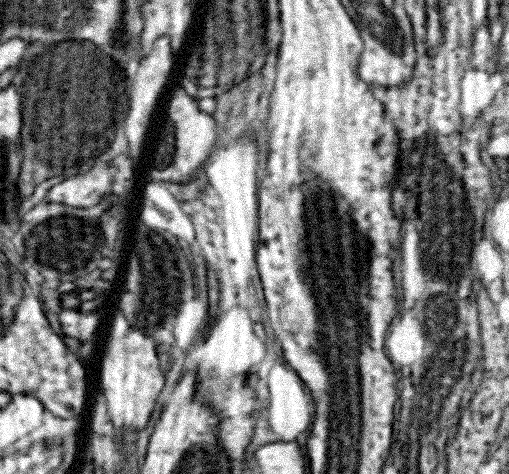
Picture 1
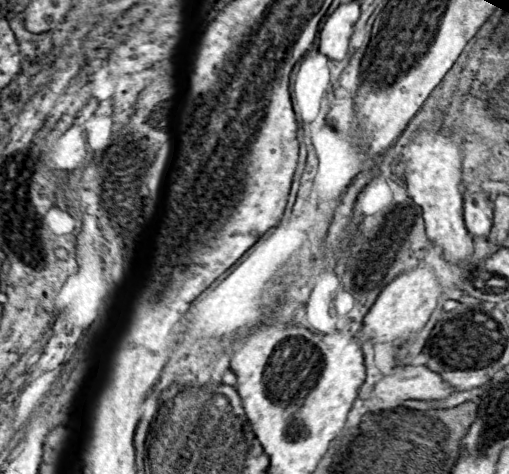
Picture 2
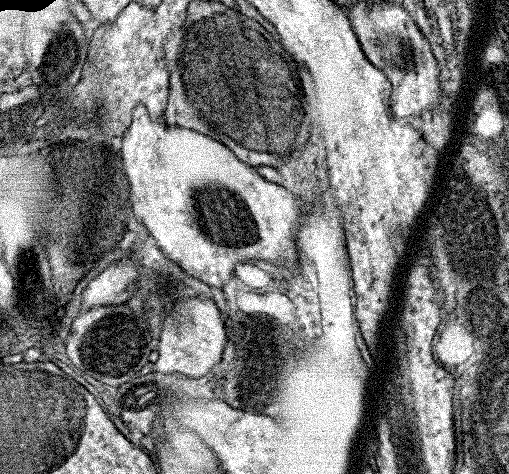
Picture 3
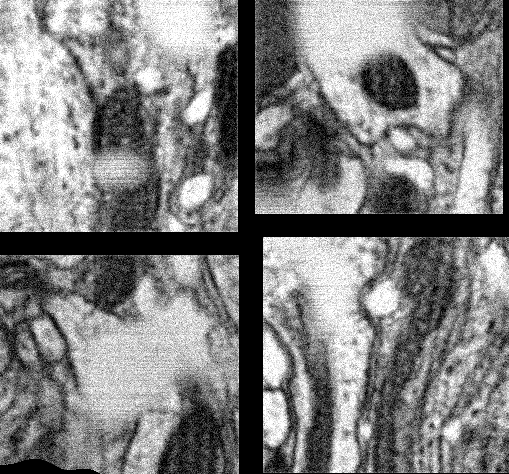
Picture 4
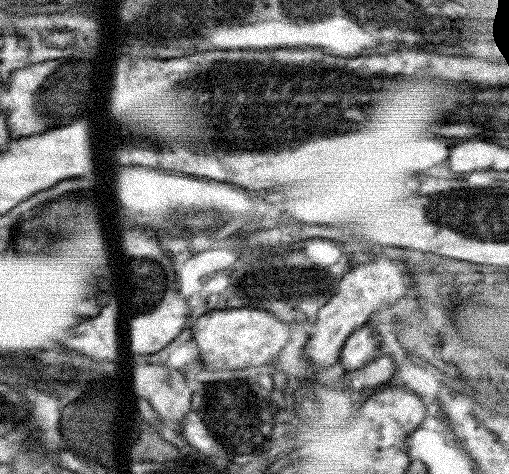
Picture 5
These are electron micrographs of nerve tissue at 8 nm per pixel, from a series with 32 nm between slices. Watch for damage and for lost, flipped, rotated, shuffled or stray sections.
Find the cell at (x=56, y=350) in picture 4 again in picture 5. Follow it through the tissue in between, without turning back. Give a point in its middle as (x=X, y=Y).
(x=361, y=344)

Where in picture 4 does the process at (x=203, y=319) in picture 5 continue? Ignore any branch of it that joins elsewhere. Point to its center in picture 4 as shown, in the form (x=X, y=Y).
(x=335, y=207)

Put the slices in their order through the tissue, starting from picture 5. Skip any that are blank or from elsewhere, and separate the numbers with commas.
5, 2, 1, 3, 4

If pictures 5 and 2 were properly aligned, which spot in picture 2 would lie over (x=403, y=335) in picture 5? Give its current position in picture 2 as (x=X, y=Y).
(x=490, y=173)

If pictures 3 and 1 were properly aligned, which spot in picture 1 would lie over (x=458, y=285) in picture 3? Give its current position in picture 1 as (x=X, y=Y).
(x=421, y=285)

